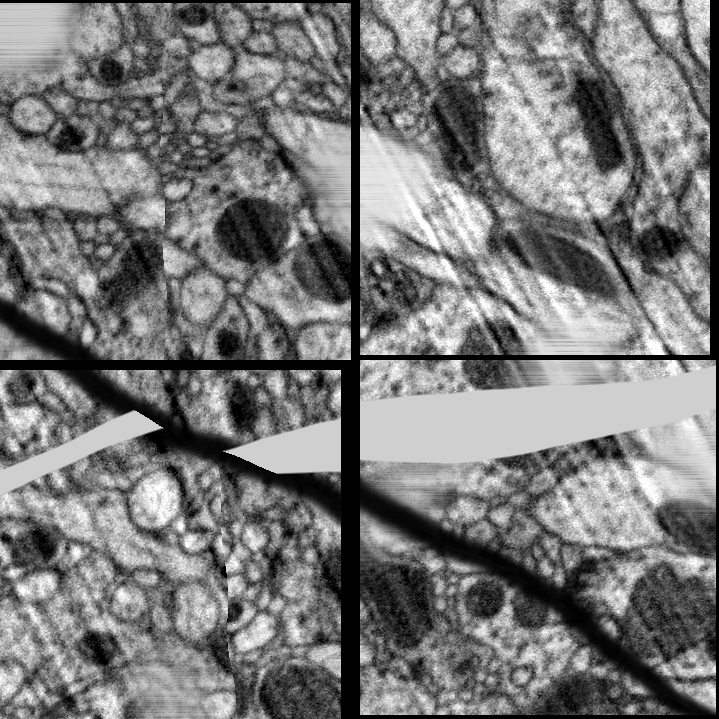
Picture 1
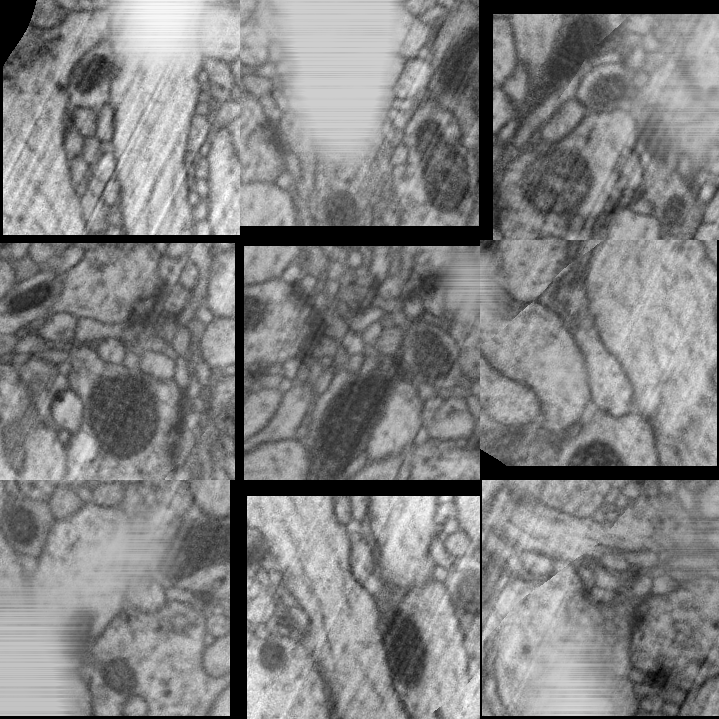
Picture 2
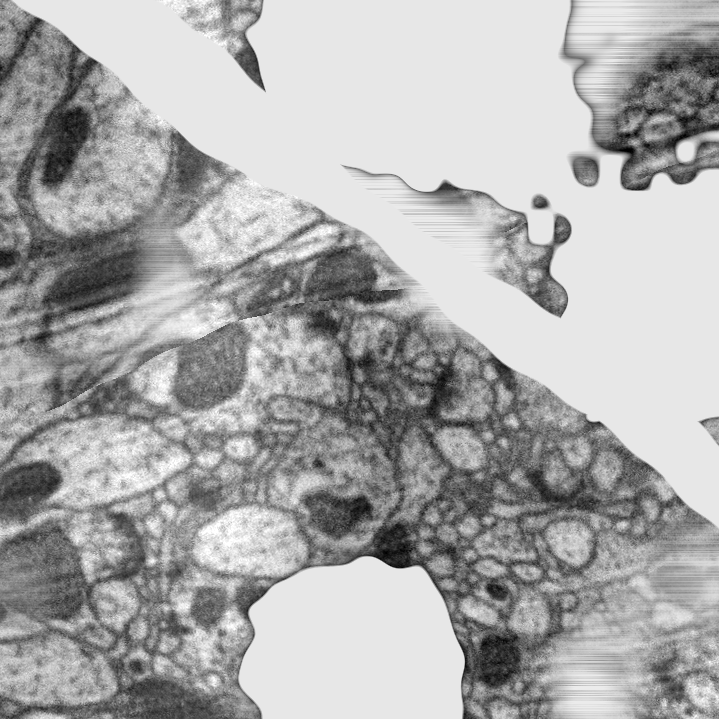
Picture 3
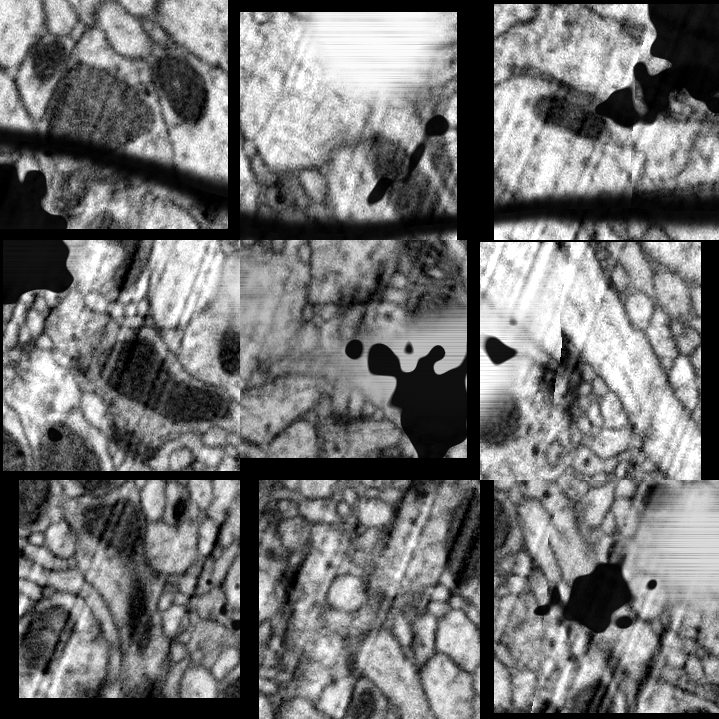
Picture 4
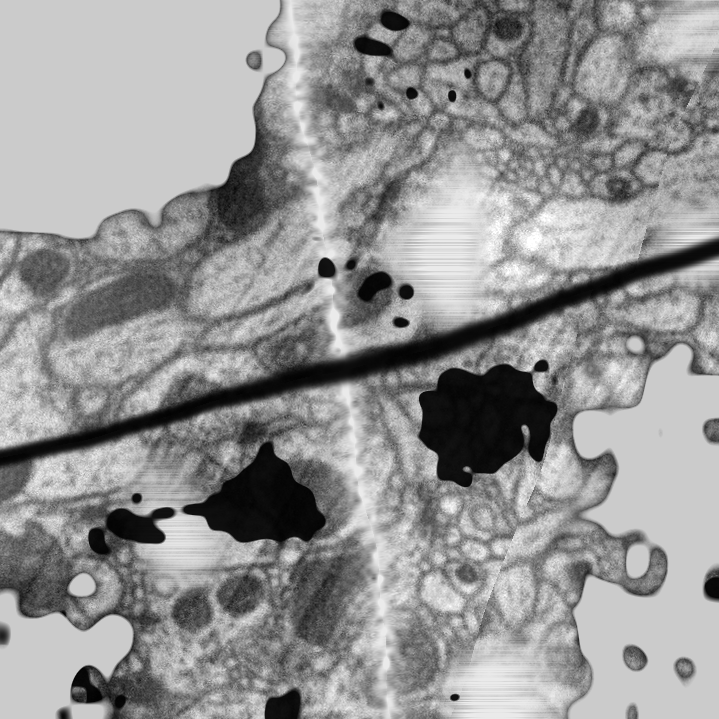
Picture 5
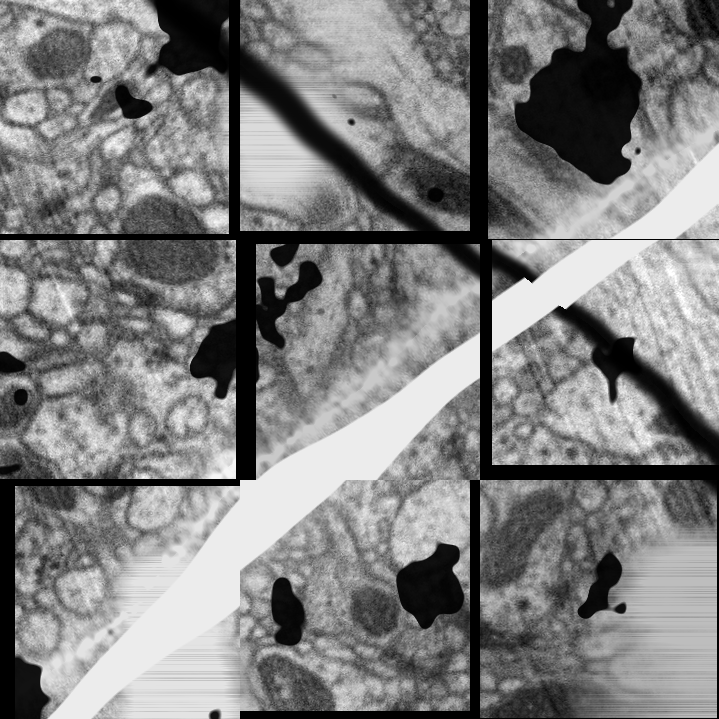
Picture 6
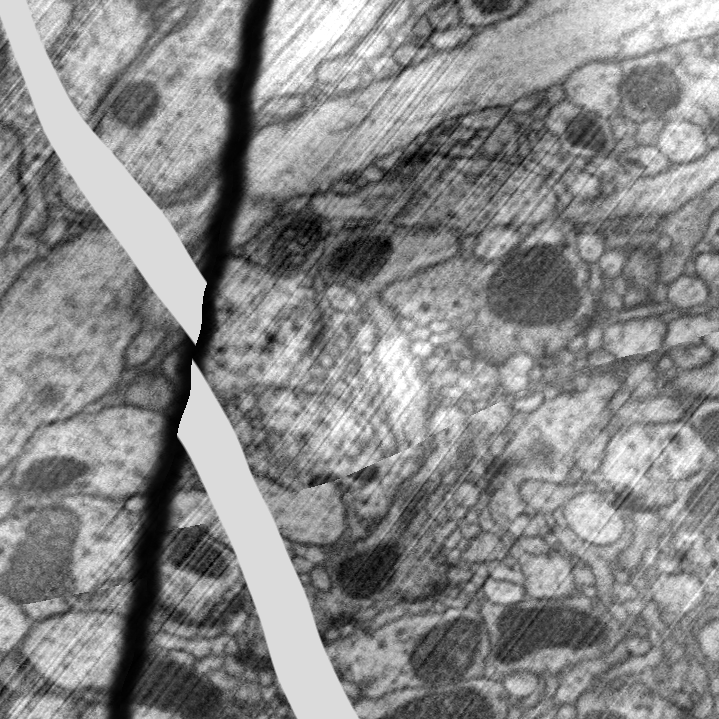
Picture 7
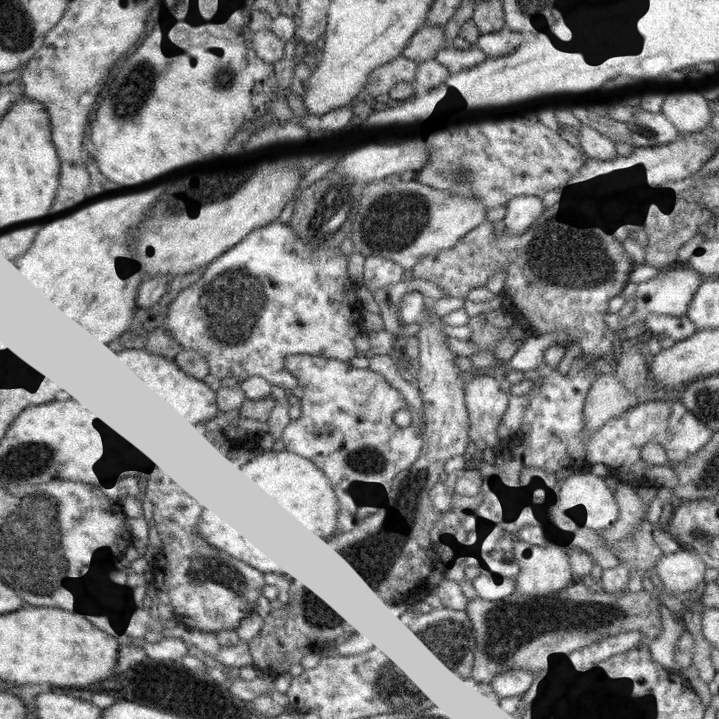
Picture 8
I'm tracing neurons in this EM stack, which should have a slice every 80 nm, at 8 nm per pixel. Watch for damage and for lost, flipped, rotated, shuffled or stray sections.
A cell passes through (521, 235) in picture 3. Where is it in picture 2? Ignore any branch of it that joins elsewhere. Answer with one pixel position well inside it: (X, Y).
(66, 408)

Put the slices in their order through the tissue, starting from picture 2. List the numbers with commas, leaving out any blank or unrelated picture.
2, 6, 7, 8, 4, 3, 1, 5

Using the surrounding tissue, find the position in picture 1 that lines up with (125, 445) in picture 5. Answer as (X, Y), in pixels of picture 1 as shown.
(571, 503)

